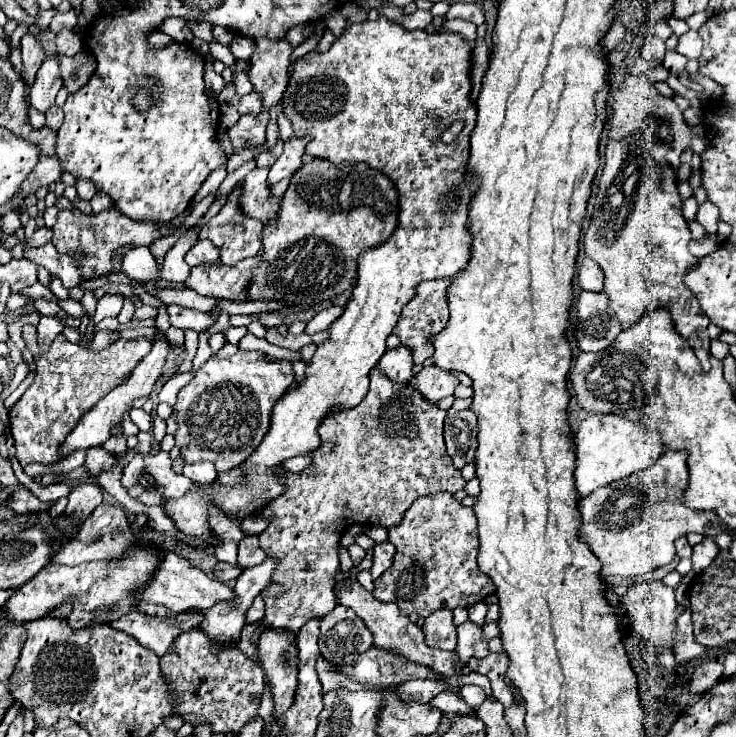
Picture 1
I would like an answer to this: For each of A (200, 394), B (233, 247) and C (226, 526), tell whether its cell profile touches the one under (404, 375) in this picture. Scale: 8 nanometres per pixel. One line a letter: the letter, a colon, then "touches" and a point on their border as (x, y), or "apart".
A: apart
B: apart
C: apart

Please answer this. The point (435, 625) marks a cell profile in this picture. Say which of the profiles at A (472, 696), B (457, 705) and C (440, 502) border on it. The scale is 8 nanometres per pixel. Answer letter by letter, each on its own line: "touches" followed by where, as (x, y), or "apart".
A: apart
B: apart
C: touches (437, 610)

